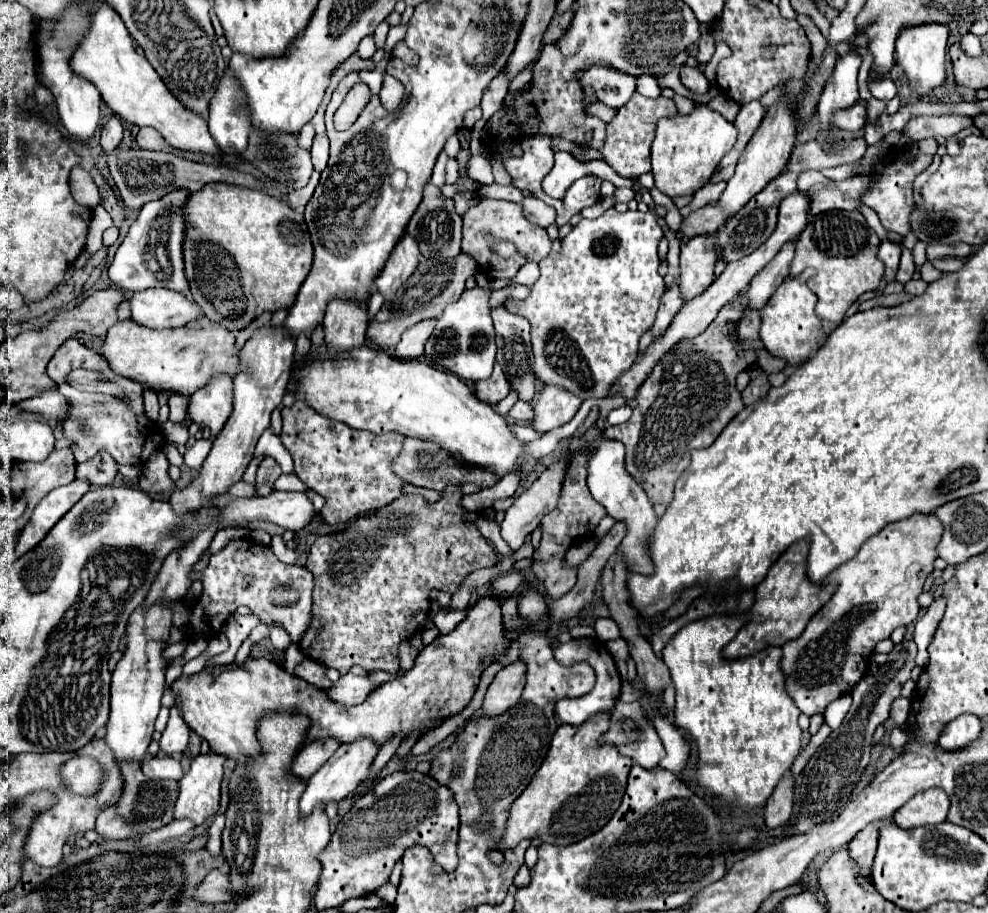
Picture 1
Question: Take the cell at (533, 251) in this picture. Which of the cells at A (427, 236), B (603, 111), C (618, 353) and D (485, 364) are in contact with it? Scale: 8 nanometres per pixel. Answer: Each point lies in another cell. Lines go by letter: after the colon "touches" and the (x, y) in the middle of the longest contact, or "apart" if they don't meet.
A: touches (461, 234)
B: apart
C: touches (548, 253)
D: touches (516, 273)

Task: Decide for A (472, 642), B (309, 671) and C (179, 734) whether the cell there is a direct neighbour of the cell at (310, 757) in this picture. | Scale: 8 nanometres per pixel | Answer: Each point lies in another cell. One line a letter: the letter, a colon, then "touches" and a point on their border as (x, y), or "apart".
A: touches (325, 738)
B: apart
C: apart

